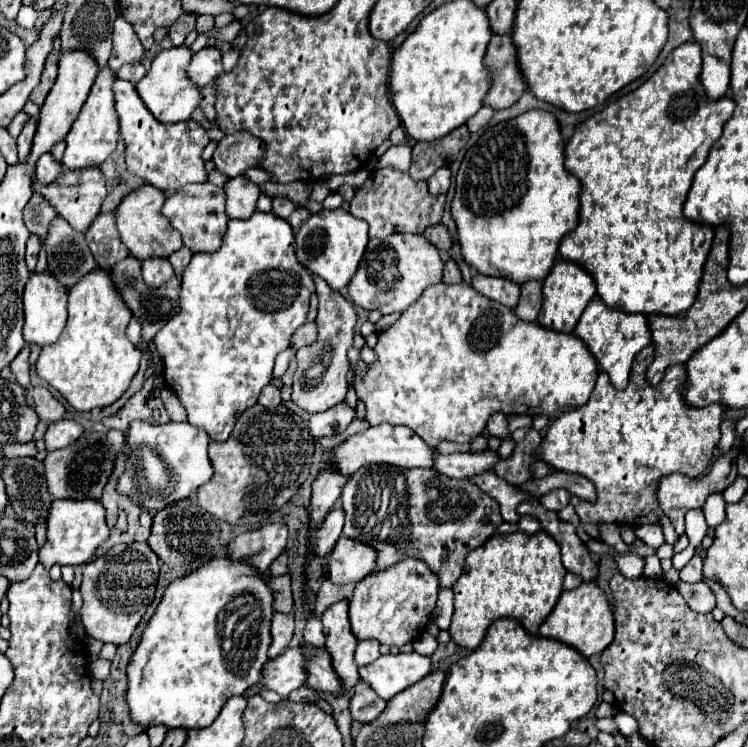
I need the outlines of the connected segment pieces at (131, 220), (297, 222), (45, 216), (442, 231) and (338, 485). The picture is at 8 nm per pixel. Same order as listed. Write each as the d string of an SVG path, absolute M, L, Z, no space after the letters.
M142 185L140 189L126 193L120 205L116 207L116 225L118 225L120 239L128 247L128 251L140 261L148 257L170 257L174 251L182 247L180 233L176 233L176 229L170 229L166 217L160 217L160 209L164 201L166 197L160 189L152 185Z
M298 207L292 215L290 215L290 219L288 219L288 223L292 225L292 229L294 229L294 233L300 229L300 225L306 221L310 217L310 211L308 209L304 209L304 207Z
M34 193L24 207L24 223L28 231L36 233L38 237L46 235L46 229L54 217L56 217L56 211L52 211L50 203L44 201L44 197L40 197L38 193Z
M442 223L428 227L422 235L424 235L424 239L426 239L428 243L432 243L432 245L434 245L438 251L442 251L442 253L446 253L446 251L452 247L450 233L448 233L448 229L446 229Z
M320 473L318 479L312 483L312 505L309 506L308 512L311 515L312 531L318 529L326 515L335 506L342 494L342 487L346 485L346 477L340 477L336 473Z

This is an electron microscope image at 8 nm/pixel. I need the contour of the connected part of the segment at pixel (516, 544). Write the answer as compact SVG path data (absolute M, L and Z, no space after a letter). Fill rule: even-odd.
M518 531L492 535L484 545L468 553L464 573L452 587L454 615L448 629L452 641L474 651L482 643L492 621L500 617L518 619L528 633L536 635L562 593L564 575L566 569L560 561L560 545L548 533L540 531L528 535Z

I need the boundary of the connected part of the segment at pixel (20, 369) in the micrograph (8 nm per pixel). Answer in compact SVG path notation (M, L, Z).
M24 347L18 355L16 355L16 359L10 363L10 369L12 369L12 373L16 375L16 379L18 379L18 383L22 385L22 387L28 387L30 385L30 381L28 381L28 355L30 355L30 347Z

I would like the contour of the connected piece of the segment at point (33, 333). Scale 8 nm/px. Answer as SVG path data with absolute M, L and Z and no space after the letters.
M32 273L24 289L24 341L28 345L36 343L40 347L52 345L58 341L66 325L66 297L68 291L54 279L50 273Z

